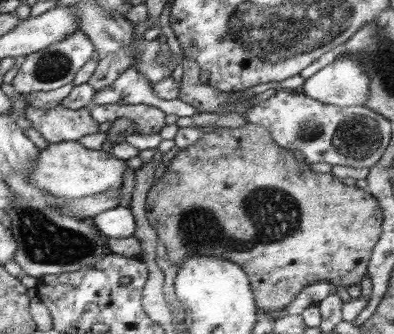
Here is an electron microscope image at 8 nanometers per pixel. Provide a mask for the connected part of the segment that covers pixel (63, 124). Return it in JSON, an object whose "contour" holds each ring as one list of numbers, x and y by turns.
{"contour":[[27,105,25,117,31,121,33,129,37,129,49,143,78,142,86,135,97,133,100,124,97,119,94,119,88,107,74,110,59,105,53,109,44,110]]}

